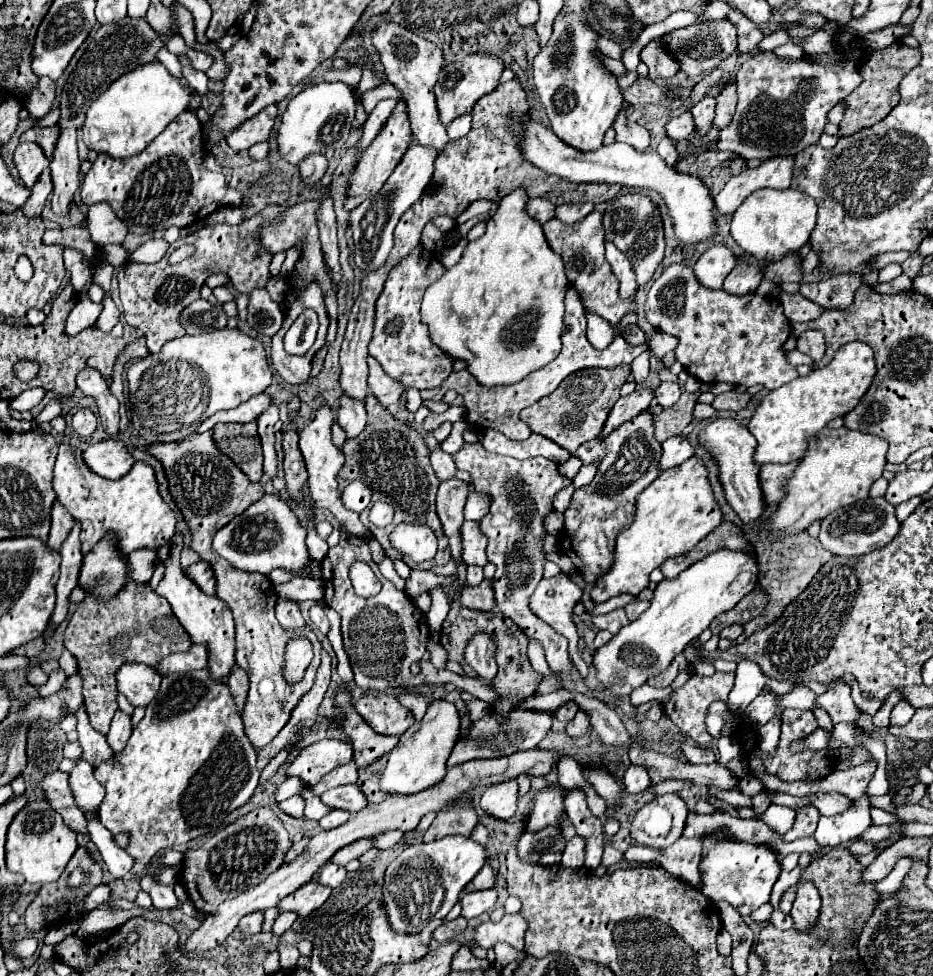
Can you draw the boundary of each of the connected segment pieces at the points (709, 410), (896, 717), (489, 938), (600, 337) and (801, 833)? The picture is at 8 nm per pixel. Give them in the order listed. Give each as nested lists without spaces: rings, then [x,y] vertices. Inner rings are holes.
[[[697,403],[693,410],[693,420],[710,419],[716,415],[717,411],[710,404]]]
[[[905,700],[899,702],[891,712],[891,726],[905,726],[911,720],[913,712],[915,712],[915,708],[909,702],[905,702]]]
[[[505,914],[499,922],[485,922],[477,928],[475,942],[481,948],[491,948],[497,942],[507,942],[515,950],[523,950],[523,934],[527,922],[521,914]]]
[[[585,308],[585,316],[587,316],[587,340],[595,348],[607,348],[613,342],[613,336],[621,334],[623,328],[637,324],[637,314],[635,312],[623,316],[623,320],[619,324],[607,322],[605,318],[593,314],[589,308]]]
[[[811,804],[795,808],[795,812],[797,812],[797,816],[795,816],[793,828],[781,836],[785,842],[792,842],[805,836],[813,836],[815,828],[817,828],[817,820],[821,816],[819,810]]]

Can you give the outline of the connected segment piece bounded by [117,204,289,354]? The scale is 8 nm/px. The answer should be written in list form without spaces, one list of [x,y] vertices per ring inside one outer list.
[[[267,204],[261,212],[243,220],[237,226],[221,224],[215,228],[201,228],[193,232],[189,236],[189,244],[195,246],[195,252],[175,266],[167,262],[167,256],[163,256],[155,264],[129,262],[121,266],[117,280],[125,322],[145,334],[151,354],[157,354],[165,342],[185,336],[185,330],[177,322],[177,316],[185,306],[199,298],[199,290],[205,284],[207,276],[215,272],[235,272],[235,290],[245,294],[267,284],[273,254],[265,246],[261,246],[261,224],[277,220],[277,216],[285,212],[285,208],[289,206]]]

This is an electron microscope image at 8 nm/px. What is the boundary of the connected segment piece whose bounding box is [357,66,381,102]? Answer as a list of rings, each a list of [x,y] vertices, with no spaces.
[[[371,66],[363,68],[363,78],[361,78],[359,86],[357,86],[357,92],[359,92],[359,102],[361,102],[361,96],[363,96],[367,90],[371,90],[371,88],[379,86],[379,80],[381,80],[381,78],[377,76],[377,72],[375,72],[375,70],[371,70]]]

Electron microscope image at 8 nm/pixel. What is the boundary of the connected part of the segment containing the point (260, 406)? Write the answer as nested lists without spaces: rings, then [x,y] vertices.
[[[259,394],[259,396],[247,400],[245,404],[237,406],[233,410],[223,410],[223,412],[213,414],[211,418],[207,418],[199,426],[199,432],[207,432],[217,422],[251,422],[251,420],[257,420],[257,416],[261,416],[261,412],[265,412],[265,408],[269,408],[271,402],[273,402],[273,398],[269,394]]]

